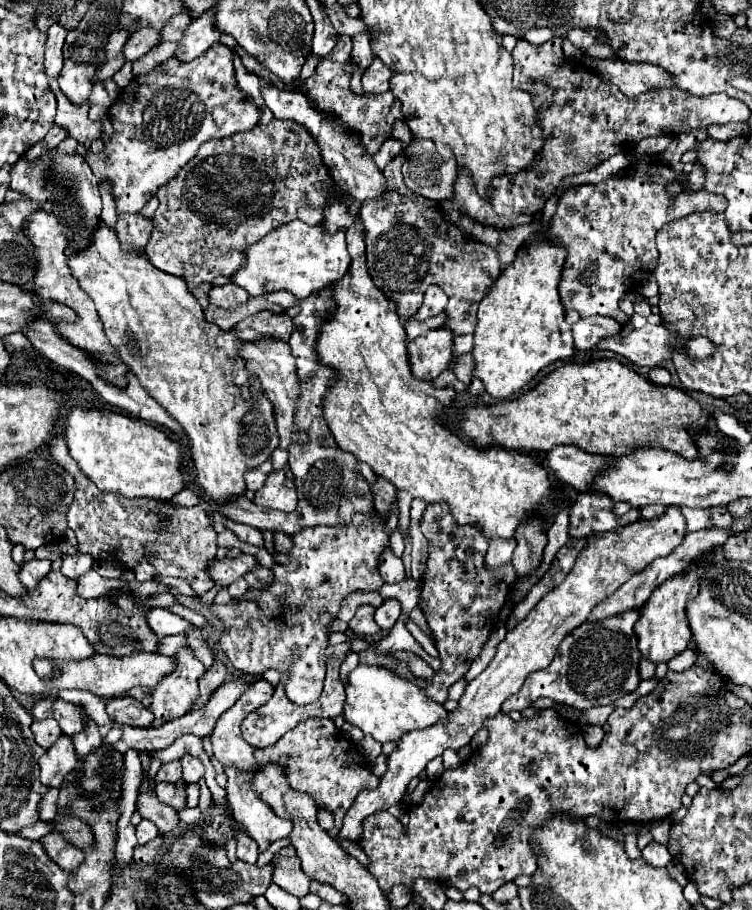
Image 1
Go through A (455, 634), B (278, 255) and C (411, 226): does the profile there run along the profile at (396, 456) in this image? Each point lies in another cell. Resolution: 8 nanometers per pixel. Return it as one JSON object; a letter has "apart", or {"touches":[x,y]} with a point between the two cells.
{"A":{"touches":[458,523]},"B":{"touches":[346,248]},"C":{"touches":[370,275]}}

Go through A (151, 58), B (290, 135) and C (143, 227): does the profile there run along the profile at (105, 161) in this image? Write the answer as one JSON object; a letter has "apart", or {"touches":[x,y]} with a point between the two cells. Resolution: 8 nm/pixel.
{"A":{"touches":[166,61]},"B":{"touches":[199,148]},"C":{"touches":[128,213]}}

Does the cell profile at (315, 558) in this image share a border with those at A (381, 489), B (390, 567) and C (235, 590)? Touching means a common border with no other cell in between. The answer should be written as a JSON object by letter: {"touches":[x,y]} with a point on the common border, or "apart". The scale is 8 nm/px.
{"A":{"touches":[380,513]},"B":{"touches":[378,563]},"C":{"touches":[242,596]}}

